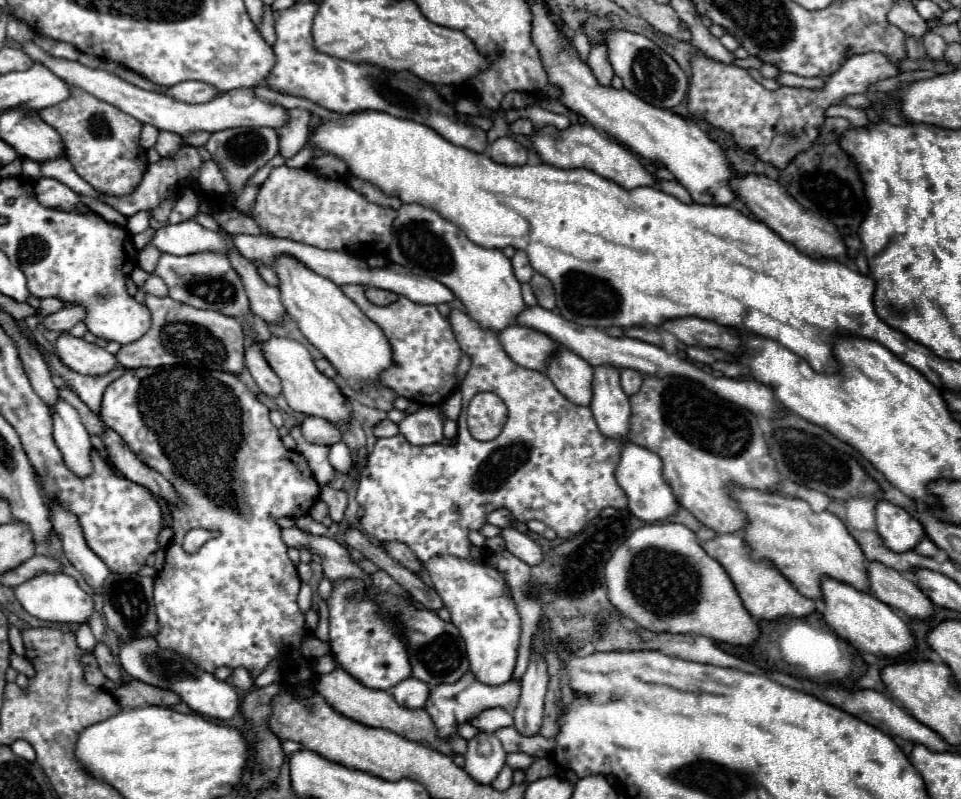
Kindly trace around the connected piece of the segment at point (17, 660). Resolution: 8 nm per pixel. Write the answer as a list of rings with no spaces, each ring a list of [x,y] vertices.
[[[15,652],[11,654],[11,666],[13,666],[17,672],[25,674],[27,678],[33,678],[33,676],[35,676],[35,670],[33,670],[31,662],[29,662],[27,658],[21,658],[21,656],[17,656]]]

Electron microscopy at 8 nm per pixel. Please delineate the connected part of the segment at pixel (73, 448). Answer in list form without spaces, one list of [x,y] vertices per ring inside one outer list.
[[[59,402],[51,408],[53,412],[53,436],[63,454],[65,466],[79,478],[87,478],[93,472],[91,464],[91,442],[89,432],[83,428],[79,414],[73,406]]]

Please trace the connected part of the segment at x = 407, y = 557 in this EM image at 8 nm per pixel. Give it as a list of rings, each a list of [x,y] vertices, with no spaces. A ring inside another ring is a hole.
[[[387,542],[383,544],[385,550],[389,552],[391,558],[395,558],[399,564],[403,564],[405,568],[409,568],[411,572],[419,572],[421,570],[421,562],[415,558],[415,554],[405,546],[405,544],[397,544],[397,542]]]

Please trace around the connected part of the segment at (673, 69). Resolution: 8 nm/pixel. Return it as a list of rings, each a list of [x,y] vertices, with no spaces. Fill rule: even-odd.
[[[603,30],[603,44],[609,52],[609,62],[613,66],[613,72],[623,80],[623,86],[645,100],[647,104],[653,104],[657,108],[675,108],[689,90],[689,80],[683,74],[683,70],[677,66],[677,62],[665,54],[655,42],[641,34],[633,34],[627,30]]]

